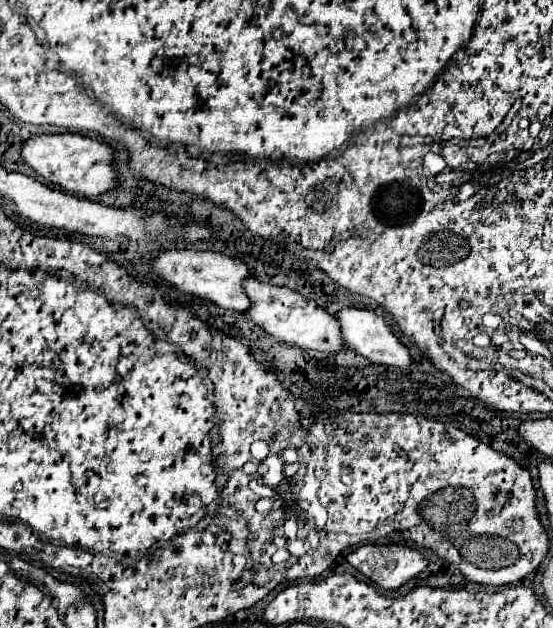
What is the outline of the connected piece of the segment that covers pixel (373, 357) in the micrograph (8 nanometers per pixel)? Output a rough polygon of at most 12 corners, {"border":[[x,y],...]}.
{"border":[[371,310],[337,314],[345,342],[371,362],[407,368],[411,352]]}

